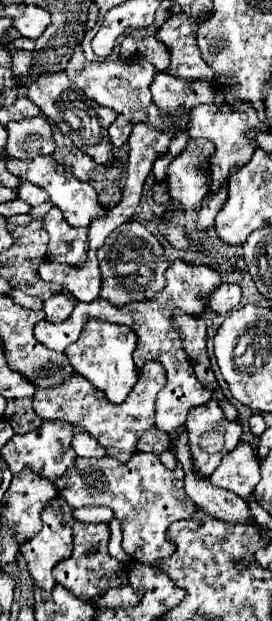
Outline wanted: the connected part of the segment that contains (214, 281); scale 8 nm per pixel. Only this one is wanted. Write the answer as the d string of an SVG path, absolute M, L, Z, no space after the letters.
M175 260L167 270L167 286L151 302L131 302L121 310L111 306L103 298L97 298L95 302L89 302L89 304L77 302L71 316L67 318L67 322L61 322L61 324L39 322L35 326L35 338L41 344L45 344L47 348L63 352L69 344L73 344L79 338L79 334L81 334L81 330L83 330L83 326L87 324L89 318L129 326L137 334L137 348L135 348L137 370L141 370L147 360L161 362L163 368L165 368L167 384L159 392L159 400L157 400L157 426L159 426L159 430L173 434L179 426L185 424L189 410L195 408L195 406L207 404L213 398L213 392L197 382L197 378L193 374L193 366L187 360L187 354L181 346L179 332L171 324L171 314L173 314L173 310L181 308L181 310L187 310L193 316L201 316L203 310L207 310L207 298L211 296L213 290L217 290L219 284L221 284L221 276L219 276L217 270L211 270L207 266L191 266L191 264L185 264L181 260Z

